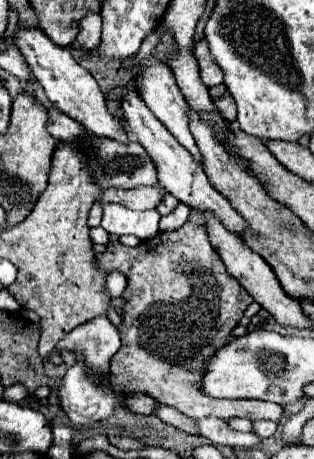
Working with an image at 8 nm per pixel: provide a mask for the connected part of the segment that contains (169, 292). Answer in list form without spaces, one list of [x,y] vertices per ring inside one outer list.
[[[196,210],[190,212],[190,218],[180,230],[174,232],[158,232],[156,236],[142,240],[138,246],[128,248],[120,244],[118,240],[110,240],[106,244],[106,250],[102,254],[96,254],[96,264],[102,272],[122,272],[126,276],[126,290],[122,294],[124,306],[122,306],[122,324],[118,326],[122,336],[122,346],[118,350],[118,356],[112,358],[112,388],[116,392],[142,392],[152,396],[156,402],[176,408],[188,418],[204,418],[204,416],[216,416],[222,420],[230,418],[248,418],[248,420],[262,420],[268,418],[272,422],[280,422],[284,416],[284,410],[280,404],[274,402],[262,402],[262,400],[216,400],[206,398],[196,382],[202,376],[202,368],[206,368],[206,362],[212,358],[212,354],[224,346],[226,338],[238,324],[238,320],[244,316],[244,310],[254,302],[250,294],[234,280],[218,256],[218,252],[212,248],[208,240],[208,230],[204,224],[204,216]]]

